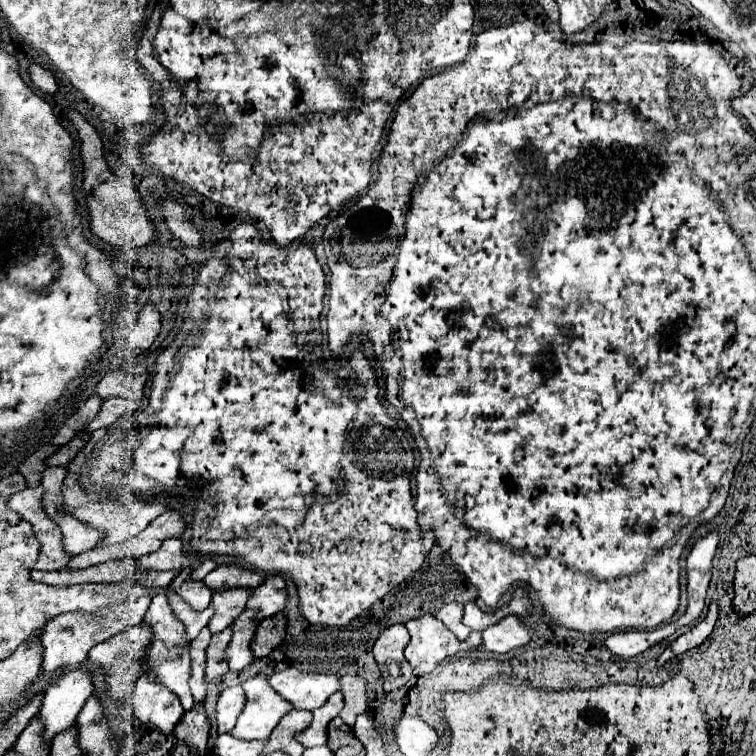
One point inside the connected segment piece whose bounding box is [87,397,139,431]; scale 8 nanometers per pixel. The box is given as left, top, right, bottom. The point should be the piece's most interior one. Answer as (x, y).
(114, 407)

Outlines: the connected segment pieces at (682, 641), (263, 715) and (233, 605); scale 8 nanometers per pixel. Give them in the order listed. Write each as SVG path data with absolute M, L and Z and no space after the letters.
M711 603L711 605L709 605L709 611L707 611L707 615L705 615L705 619L703 619L699 625L695 625L691 631L687 631L685 635L681 635L679 639L675 639L675 641L667 647L667 651L659 657L657 663L663 665L669 657L675 657L675 655L681 655L681 653L685 653L685 651L689 651L689 649L693 649L693 647L699 647L699 645L711 635L713 627L715 627L715 621L717 621L717 613L719 613L717 603Z
M253 677L243 683L245 689L245 709L237 719L237 725L231 733L237 739L269 739L271 731L283 715L287 715L293 705L283 699L265 677Z
M233 587L215 593L215 599L211 599L211 607L215 607L215 615L209 621L211 633L219 633L225 627L229 627L243 613L251 593L253 589L245 589L245 587L243 589Z

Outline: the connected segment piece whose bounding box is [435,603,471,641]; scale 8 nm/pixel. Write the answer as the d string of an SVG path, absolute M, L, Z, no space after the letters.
M447 603L447 605L443 605L443 607L435 613L435 617L437 617L439 621L443 621L443 623L447 625L447 629L453 631L461 641L465 641L465 639L469 637L471 629L465 627L463 621L461 621L461 619L463 619L463 605L459 605L459 603Z

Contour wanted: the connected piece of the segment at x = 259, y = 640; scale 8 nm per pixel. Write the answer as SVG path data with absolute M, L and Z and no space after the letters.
M279 613L269 619L263 619L251 643L255 657L267 657L273 649L277 649L285 637L285 629L287 629L287 613Z

